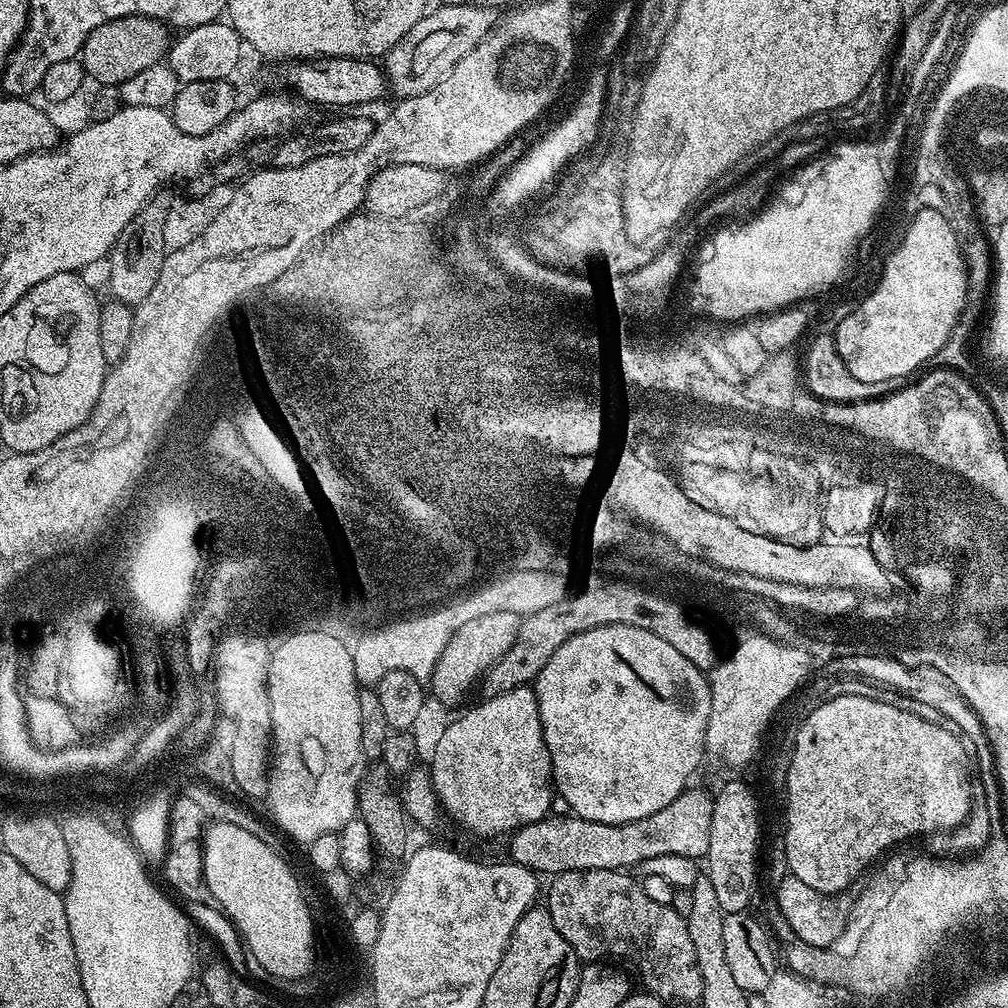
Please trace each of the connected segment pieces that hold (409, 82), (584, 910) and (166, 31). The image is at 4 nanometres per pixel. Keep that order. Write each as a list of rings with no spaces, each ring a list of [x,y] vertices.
[[[474,2],[468,4],[444,4],[441,8],[433,7],[415,24],[404,37],[386,53],[382,60],[382,67],[386,77],[387,87],[396,98],[426,94],[439,80],[486,34],[498,23],[498,16],[491,8],[480,8]]]
[[[570,870],[557,872],[551,877],[546,907],[558,934],[570,942],[574,954],[582,962],[619,962],[629,964],[641,980],[643,991],[654,994],[660,1000],[695,1005],[704,987],[702,974],[698,974],[698,958],[694,956],[694,942],[690,942],[688,921],[672,909],[671,904],[653,902],[642,890],[635,875],[621,870]]]
[[[127,16],[114,18],[90,30],[86,42],[80,48],[78,59],[88,71],[90,80],[96,80],[100,85],[119,86],[126,82],[126,78],[134,78],[134,74],[161,63],[167,57],[169,47],[170,29],[167,24],[145,16]]]

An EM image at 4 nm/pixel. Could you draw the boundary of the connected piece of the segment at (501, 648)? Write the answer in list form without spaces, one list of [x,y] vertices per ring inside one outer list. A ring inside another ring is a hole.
[[[487,612],[470,622],[466,622],[450,638],[446,650],[442,650],[442,658],[438,658],[430,681],[430,692],[436,695],[440,704],[460,704],[468,696],[472,687],[481,683],[485,672],[514,646],[514,638],[518,638],[521,617],[512,612]]]

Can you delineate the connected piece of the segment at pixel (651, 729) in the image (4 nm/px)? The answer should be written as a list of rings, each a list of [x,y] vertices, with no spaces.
[[[607,624],[606,626],[598,626],[594,630],[586,630],[582,634],[574,634],[574,638],[562,642],[562,646],[558,646],[558,650],[554,650],[554,654],[550,654],[546,666],[542,666],[542,670],[535,678],[534,691],[538,702],[538,718],[542,722],[542,734],[544,735],[546,746],[550,750],[552,782],[555,791],[562,798],[566,798],[566,802],[570,802],[571,815],[580,816],[583,820],[606,822],[607,824],[625,824],[626,822],[634,822],[638,818],[650,818],[650,814],[658,814],[658,810],[662,810],[662,806],[670,806],[670,802],[674,802],[674,798],[678,798],[678,794],[682,794],[684,789],[689,787],[691,780],[688,779],[695,774],[696,767],[700,764],[700,759],[705,759],[706,749],[704,743],[706,742],[706,730],[710,722],[710,702],[712,701],[712,686],[709,677],[701,669],[695,668],[689,660],[682,658],[682,654],[678,654],[678,650],[674,650],[674,646],[670,646],[670,642],[662,642],[662,638],[658,638],[658,634],[654,634],[650,630],[642,630],[638,626],[626,626],[625,624]]]

